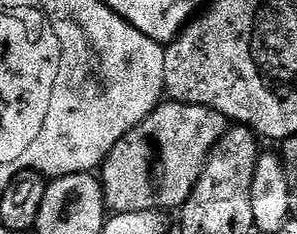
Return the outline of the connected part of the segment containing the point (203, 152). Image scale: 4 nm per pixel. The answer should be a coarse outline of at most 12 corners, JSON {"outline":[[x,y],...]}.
{"outline":[[164,100],[101,167],[108,211],[178,211],[229,120]]}

